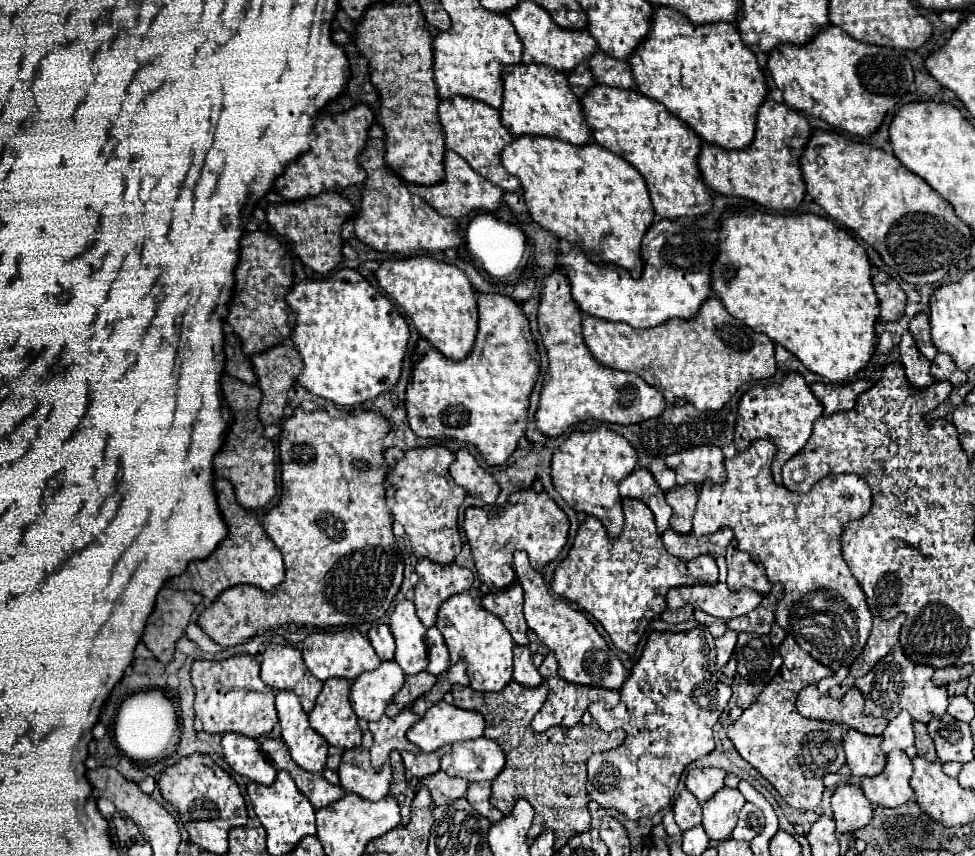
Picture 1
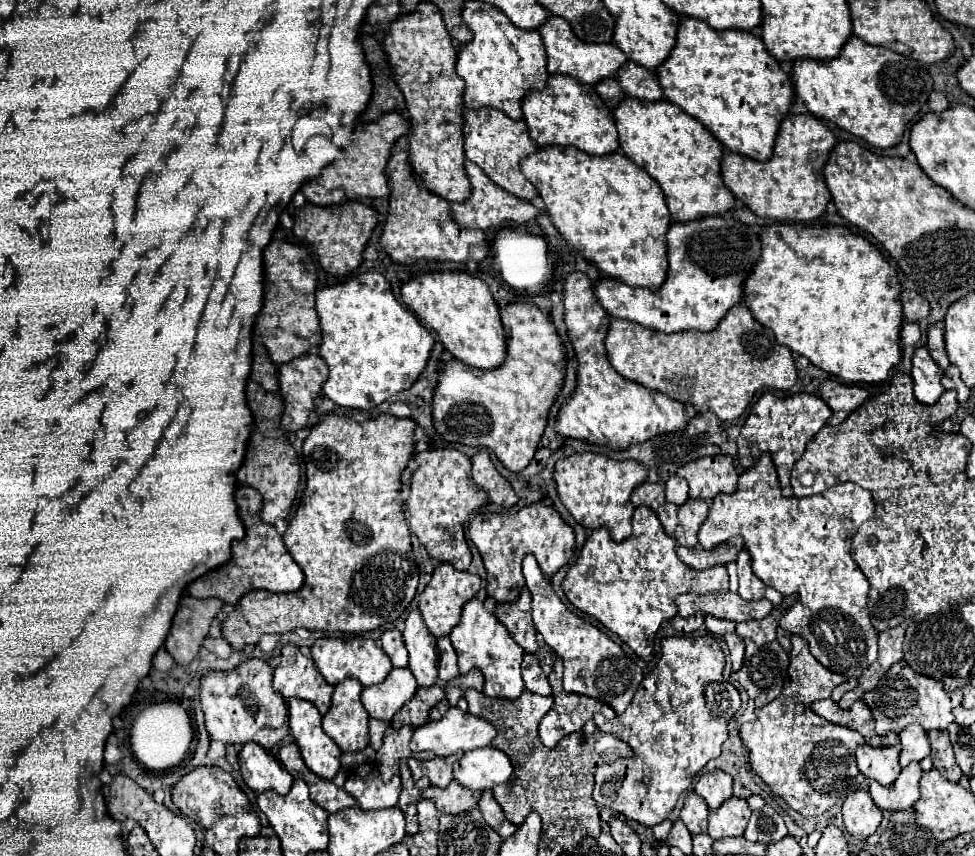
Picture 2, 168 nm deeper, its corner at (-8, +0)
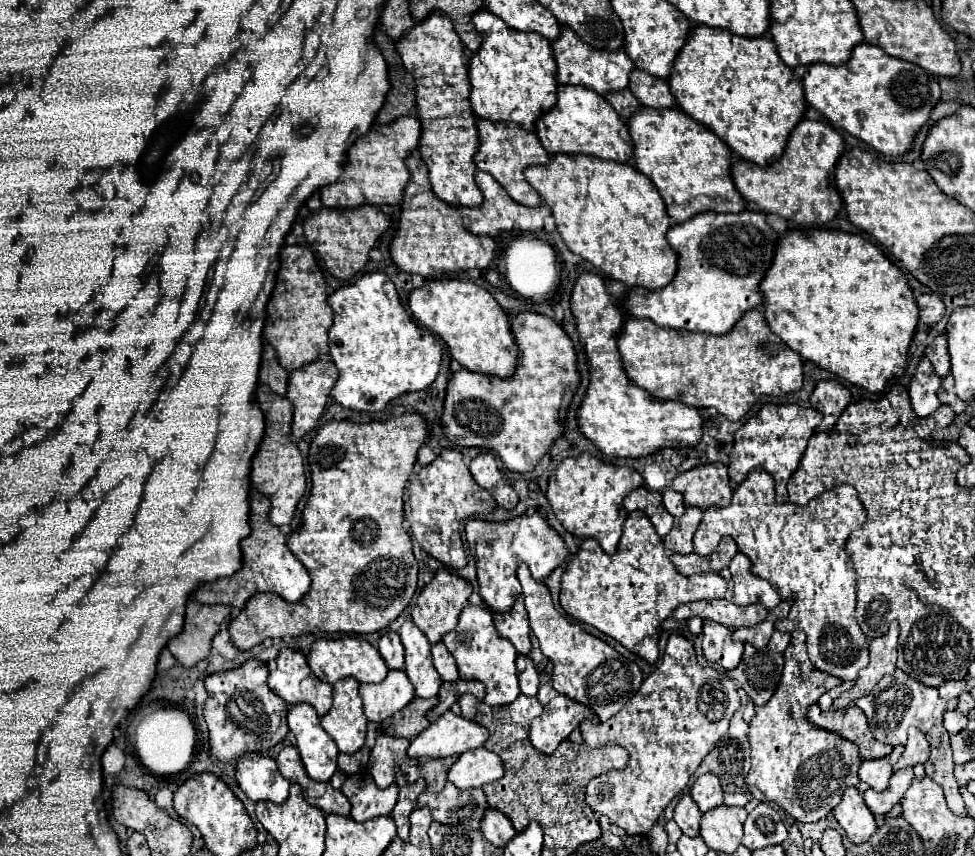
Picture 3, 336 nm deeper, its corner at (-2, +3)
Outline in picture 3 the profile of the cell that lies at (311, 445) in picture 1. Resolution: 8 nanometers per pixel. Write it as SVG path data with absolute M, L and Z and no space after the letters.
M401 414L401 416L393 416L385 422L369 422L369 424L355 424L349 420L341 420L341 422L329 422L325 424L317 436L311 442L311 450L309 450L309 466L311 466L311 496L307 500L307 506L303 510L303 526L299 532L293 532L289 536L289 550L303 562L303 566L307 568L309 576L311 576L311 588L309 592L299 600L299 602L287 602L281 596L275 594L257 594L253 596L245 608L241 610L241 614L237 618L231 620L229 624L229 634L233 644L239 650L251 650L257 644L263 644L263 640L267 638L285 638L285 636L301 636L301 634L311 634L315 630L321 632L353 632L353 634L371 634L371 632L379 632L383 628L387 628L411 602L411 596L415 594L417 588L417 576L419 576L419 568L417 568L417 560L413 556L411 550L411 538L403 528L403 492L405 492L405 484L409 480L409 474L413 472L413 466L417 462L417 452L419 448L429 440L429 430L427 430L427 420L421 414Z

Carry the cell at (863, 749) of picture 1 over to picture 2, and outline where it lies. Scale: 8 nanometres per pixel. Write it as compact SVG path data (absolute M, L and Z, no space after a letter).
M859 745L855 749L859 771L867 779L875 779L881 785L891 785L897 779L899 771L901 771L899 751L901 751L901 745L895 745L895 747Z

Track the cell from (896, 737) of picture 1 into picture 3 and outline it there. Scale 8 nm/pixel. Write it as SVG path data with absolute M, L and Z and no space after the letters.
M909 728L909 740L905 744L905 752L893 768L899 770L899 768L905 768L905 766L925 764L927 758L929 758L929 744L927 744L925 734L917 728Z

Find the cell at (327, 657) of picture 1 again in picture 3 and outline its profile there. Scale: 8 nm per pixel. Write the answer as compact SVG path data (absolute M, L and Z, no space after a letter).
M345 636L345 638L339 638L339 640L315 640L307 660L309 660L309 666L311 666L313 674L327 684L335 684L337 680L347 678L347 676L359 680L361 684L363 682L375 682L377 684L389 672L389 668L385 664L385 660L381 658L379 650L375 646L371 646L367 640L361 640L361 638L355 638L355 636Z

